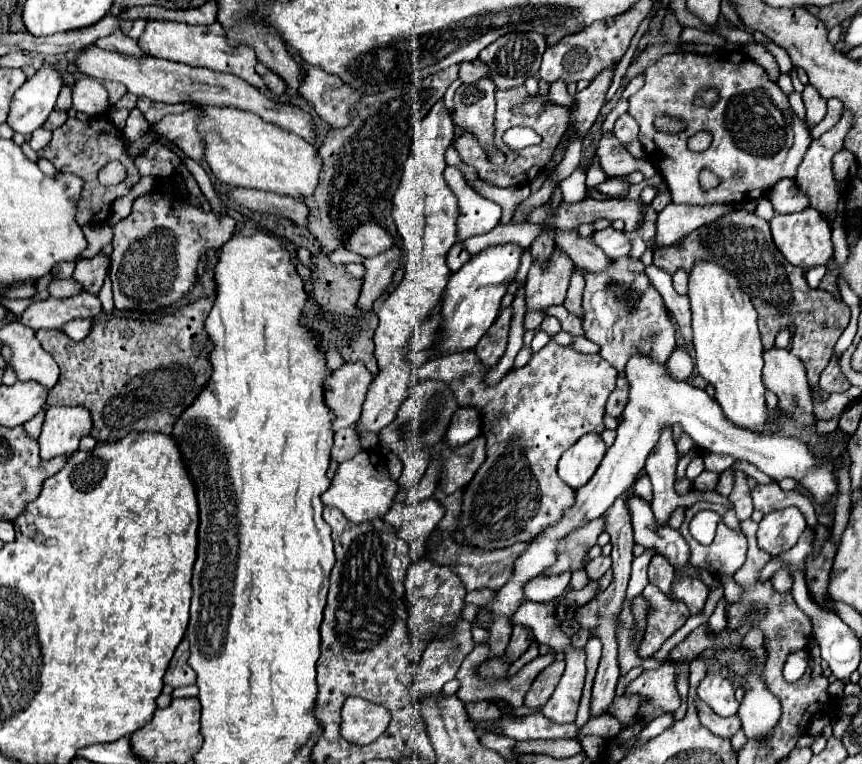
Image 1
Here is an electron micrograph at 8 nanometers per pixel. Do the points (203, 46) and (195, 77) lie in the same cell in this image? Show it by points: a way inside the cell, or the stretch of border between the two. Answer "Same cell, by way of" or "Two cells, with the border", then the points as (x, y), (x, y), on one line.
Two cells, with the border (146, 55), (188, 64), (189, 66), (208, 68), (213, 70), (213, 72), (234, 74), (241, 78), (241, 80), (251, 84), (251, 86), (263, 90)

